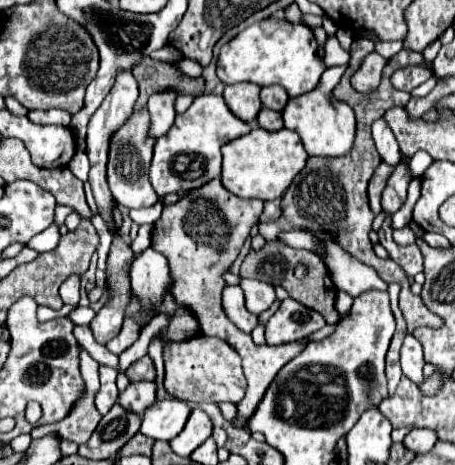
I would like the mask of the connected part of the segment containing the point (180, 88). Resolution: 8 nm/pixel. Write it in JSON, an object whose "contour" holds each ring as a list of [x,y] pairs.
{"contour":[[[145,58],[137,70],[133,70],[135,80],[139,82],[139,100],[135,110],[143,110],[147,106],[147,100],[151,94],[175,90],[177,94],[189,94],[189,96],[201,96],[205,92],[205,78],[191,78],[177,70],[177,66],[167,62],[157,62],[153,58]]]}

